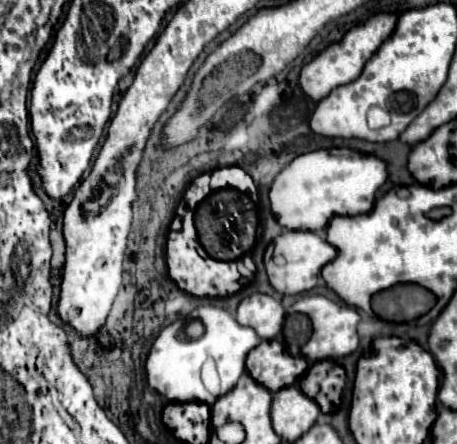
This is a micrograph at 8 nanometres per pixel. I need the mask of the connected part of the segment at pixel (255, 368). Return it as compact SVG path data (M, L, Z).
M262 340L246 358L246 372L270 392L292 386L306 368L308 362L300 356L290 356L278 340Z

